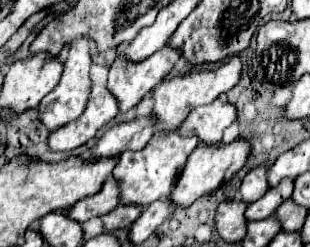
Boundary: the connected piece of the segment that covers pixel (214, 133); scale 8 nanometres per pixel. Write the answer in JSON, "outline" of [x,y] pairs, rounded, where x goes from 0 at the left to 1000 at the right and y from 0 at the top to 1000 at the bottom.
{"outline":[[[723,389],[697,397],[690,413],[619,445],[619,462],[587,494],[581,543],[639,551],[658,583],[697,583],[716,567],[723,526],[761,486],[768,445]]]}

